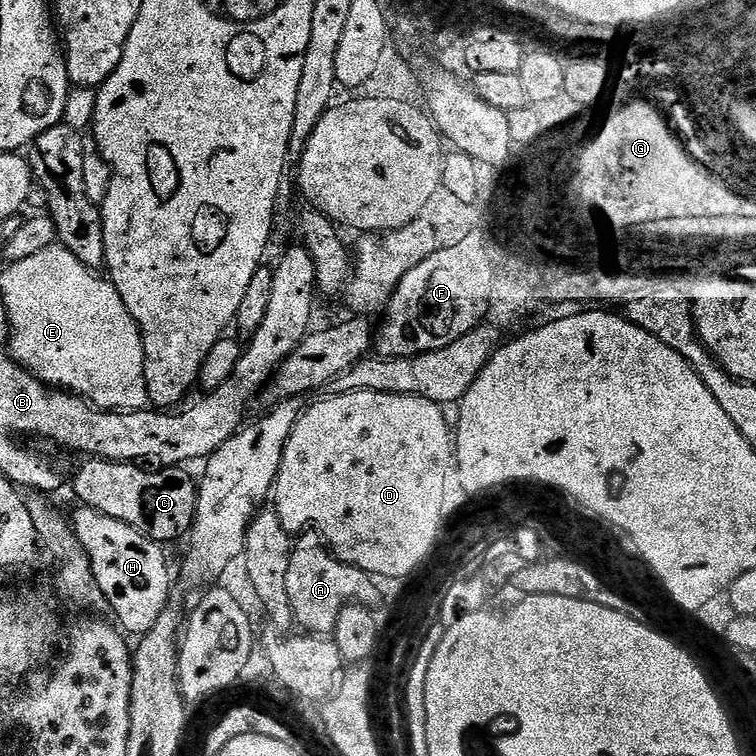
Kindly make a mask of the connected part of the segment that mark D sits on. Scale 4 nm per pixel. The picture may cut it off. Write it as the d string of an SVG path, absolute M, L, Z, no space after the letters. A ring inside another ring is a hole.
M347 392L337 396L328 394L325 397L325 400L320 400L309 408L307 405L301 411L290 438L284 444L282 462L274 485L274 510L289 534L300 534L305 530L315 529L324 537L325 545L332 555L350 566L361 568L376 578L408 576L431 554L432 547L440 536L440 523L444 520L444 491L448 488L448 472L450 476L450 469L454 464L454 436L446 426L441 405L421 396L389 392Z

